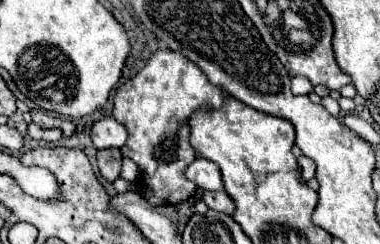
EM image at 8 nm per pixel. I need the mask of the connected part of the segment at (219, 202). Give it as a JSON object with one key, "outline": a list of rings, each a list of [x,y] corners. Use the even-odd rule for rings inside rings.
{"outline":[[[225,190],[205,192],[205,194],[203,194],[203,202],[205,202],[209,208],[213,208],[213,210],[217,210],[217,212],[223,212],[223,214],[229,214],[229,216],[235,212],[235,204],[233,204],[233,200],[229,198],[229,194],[227,194]]]}

